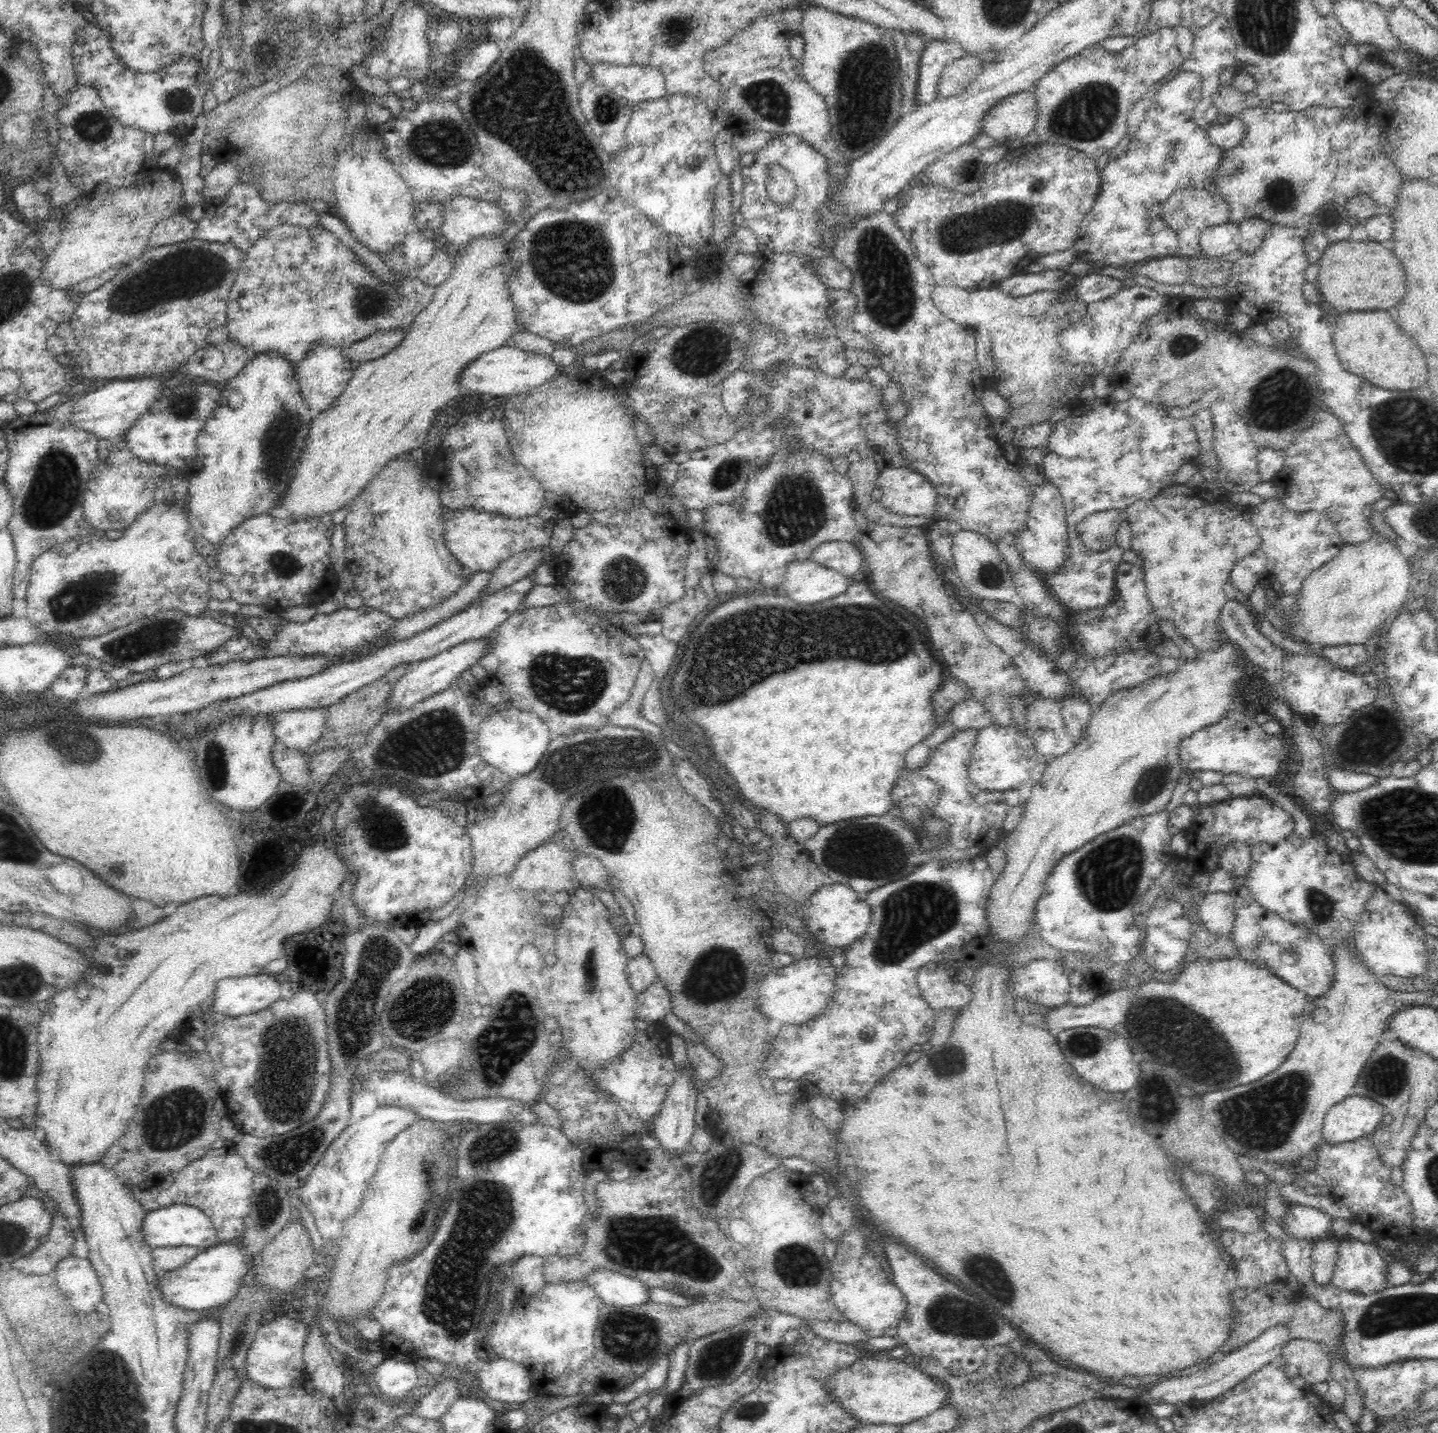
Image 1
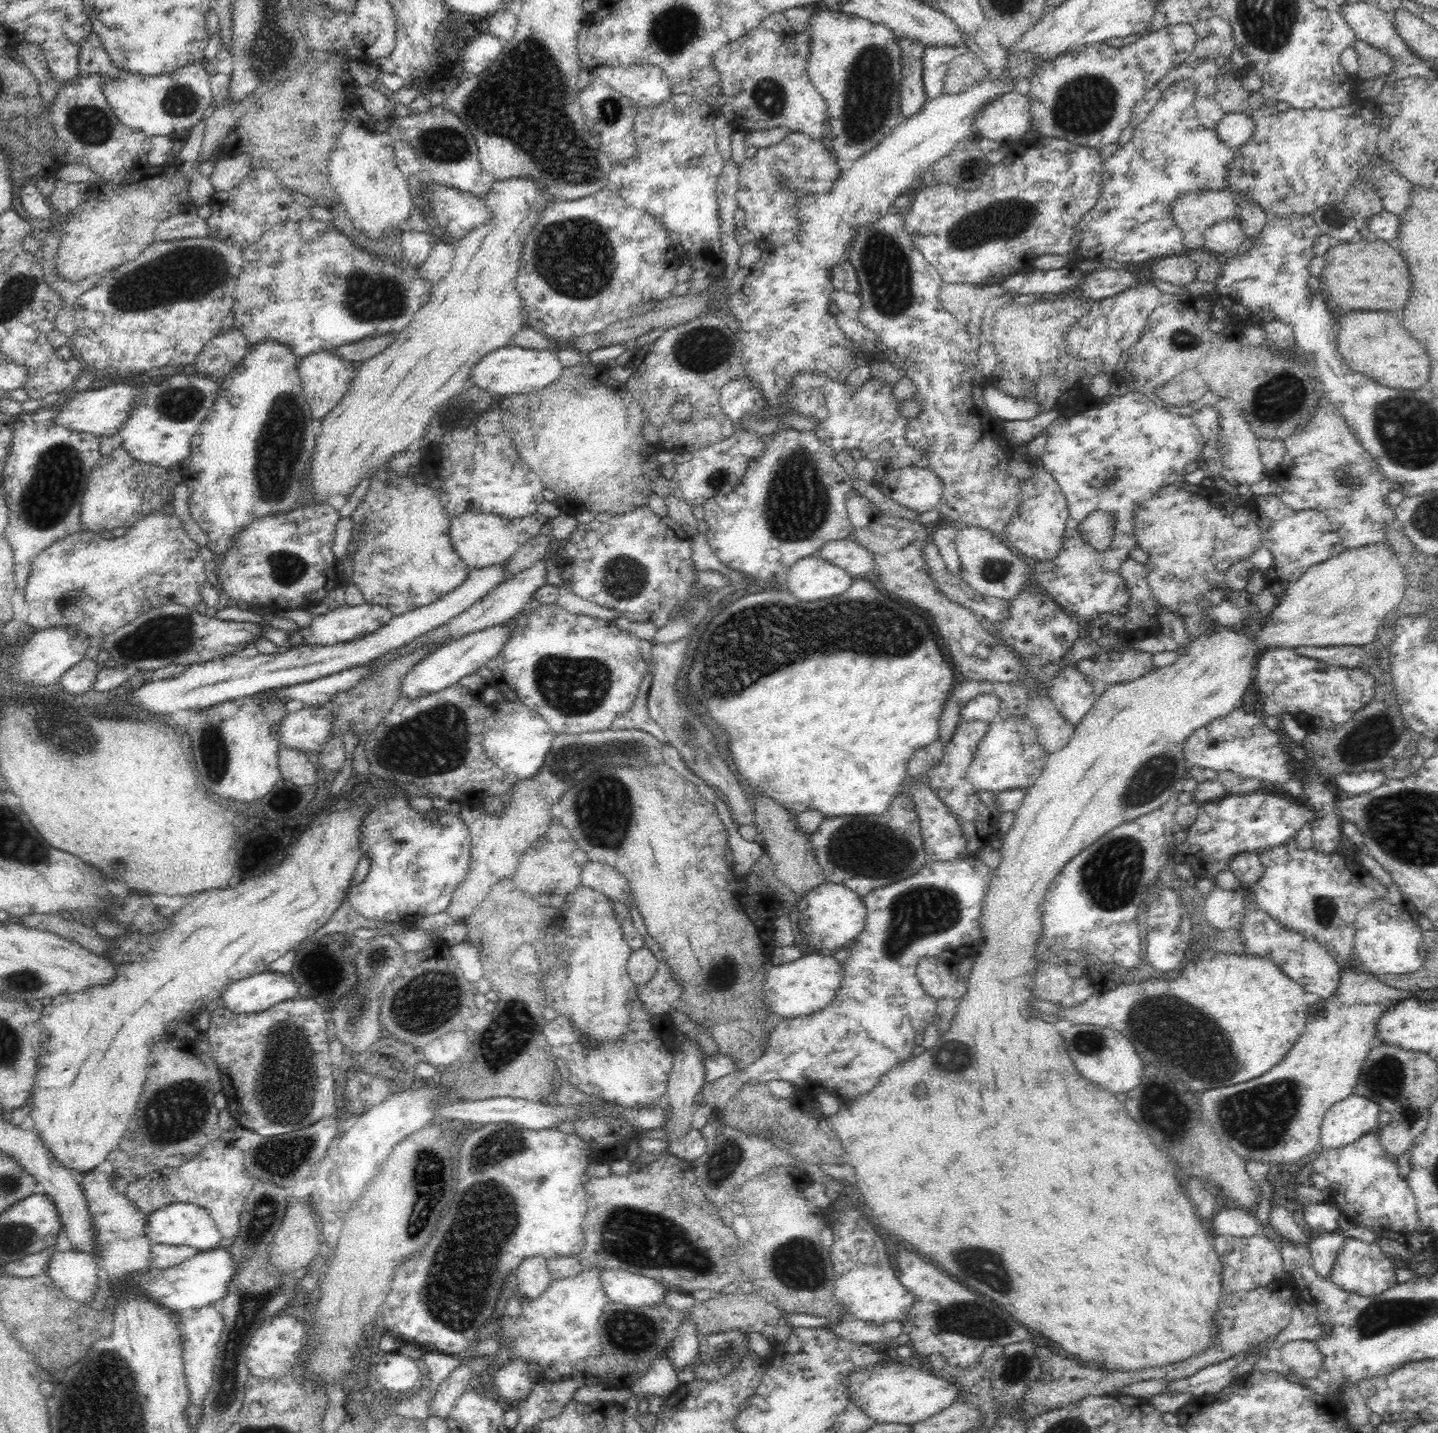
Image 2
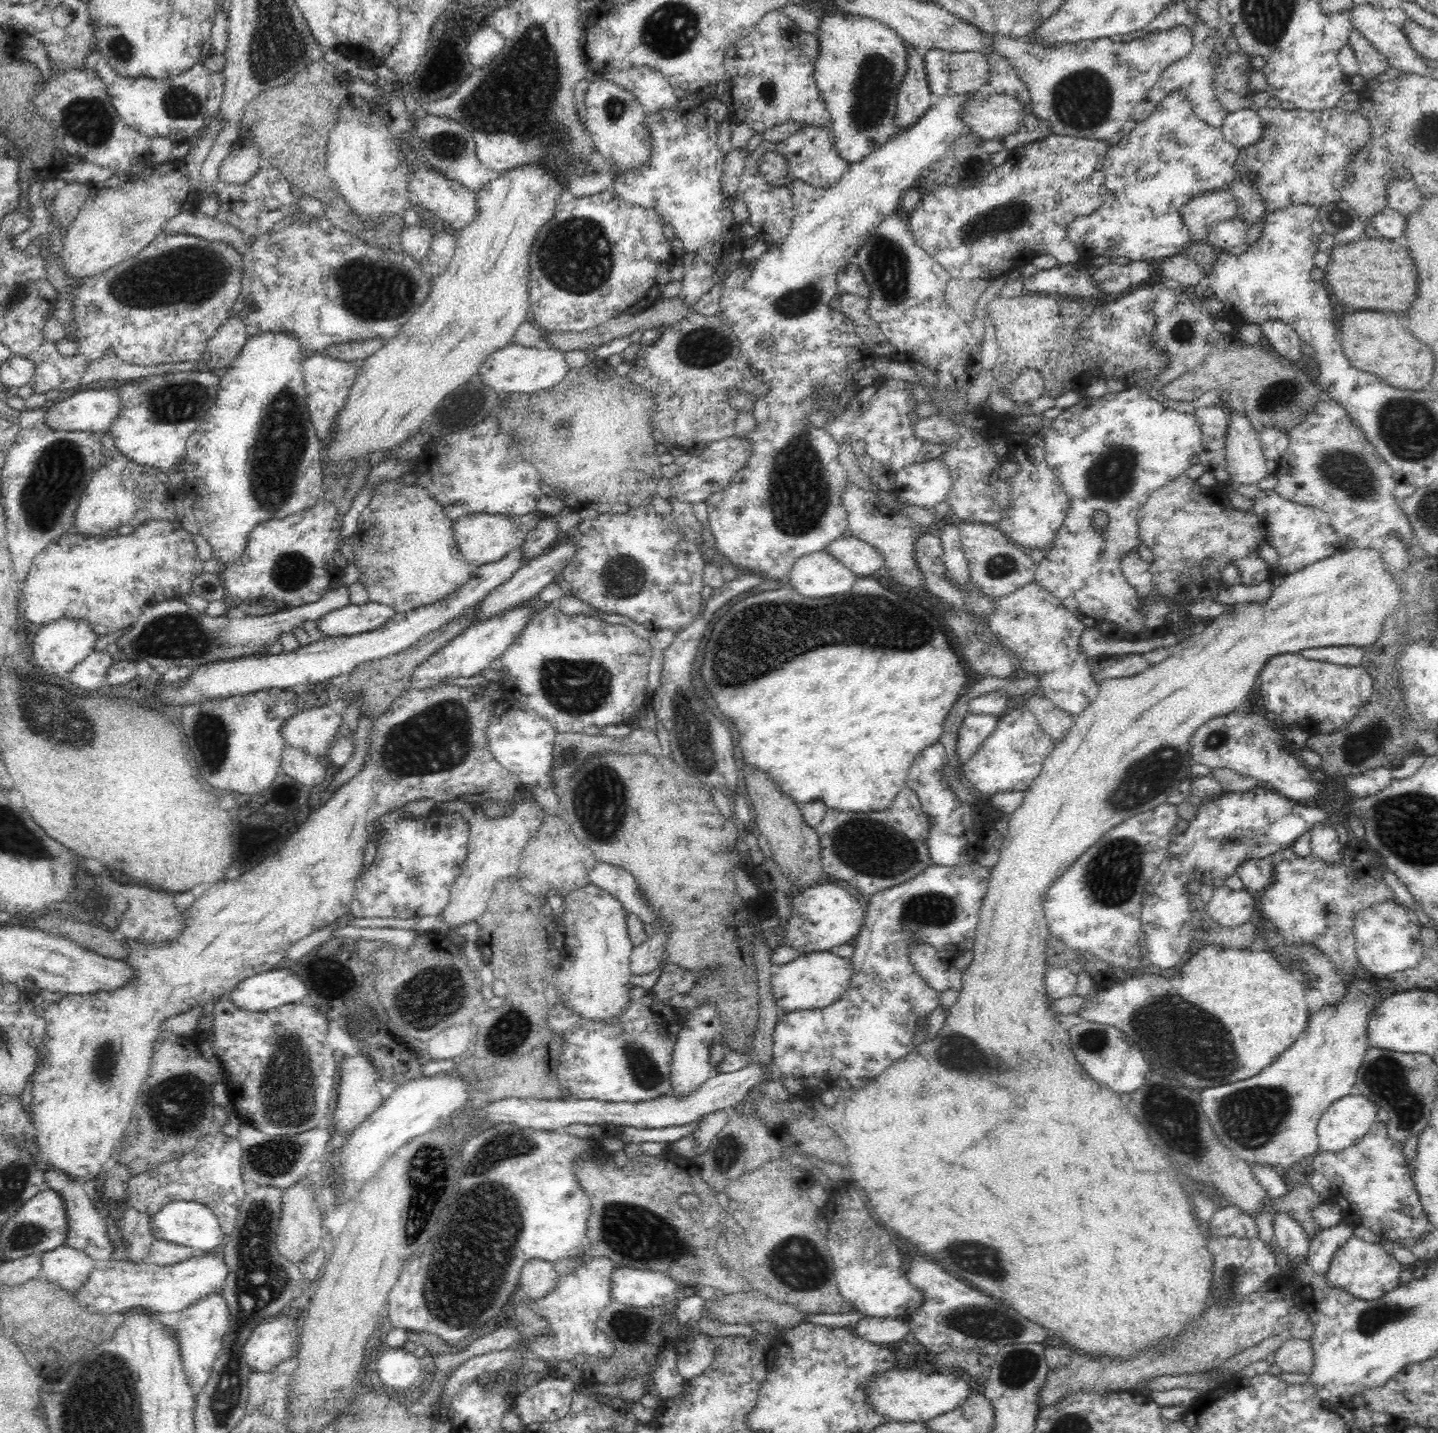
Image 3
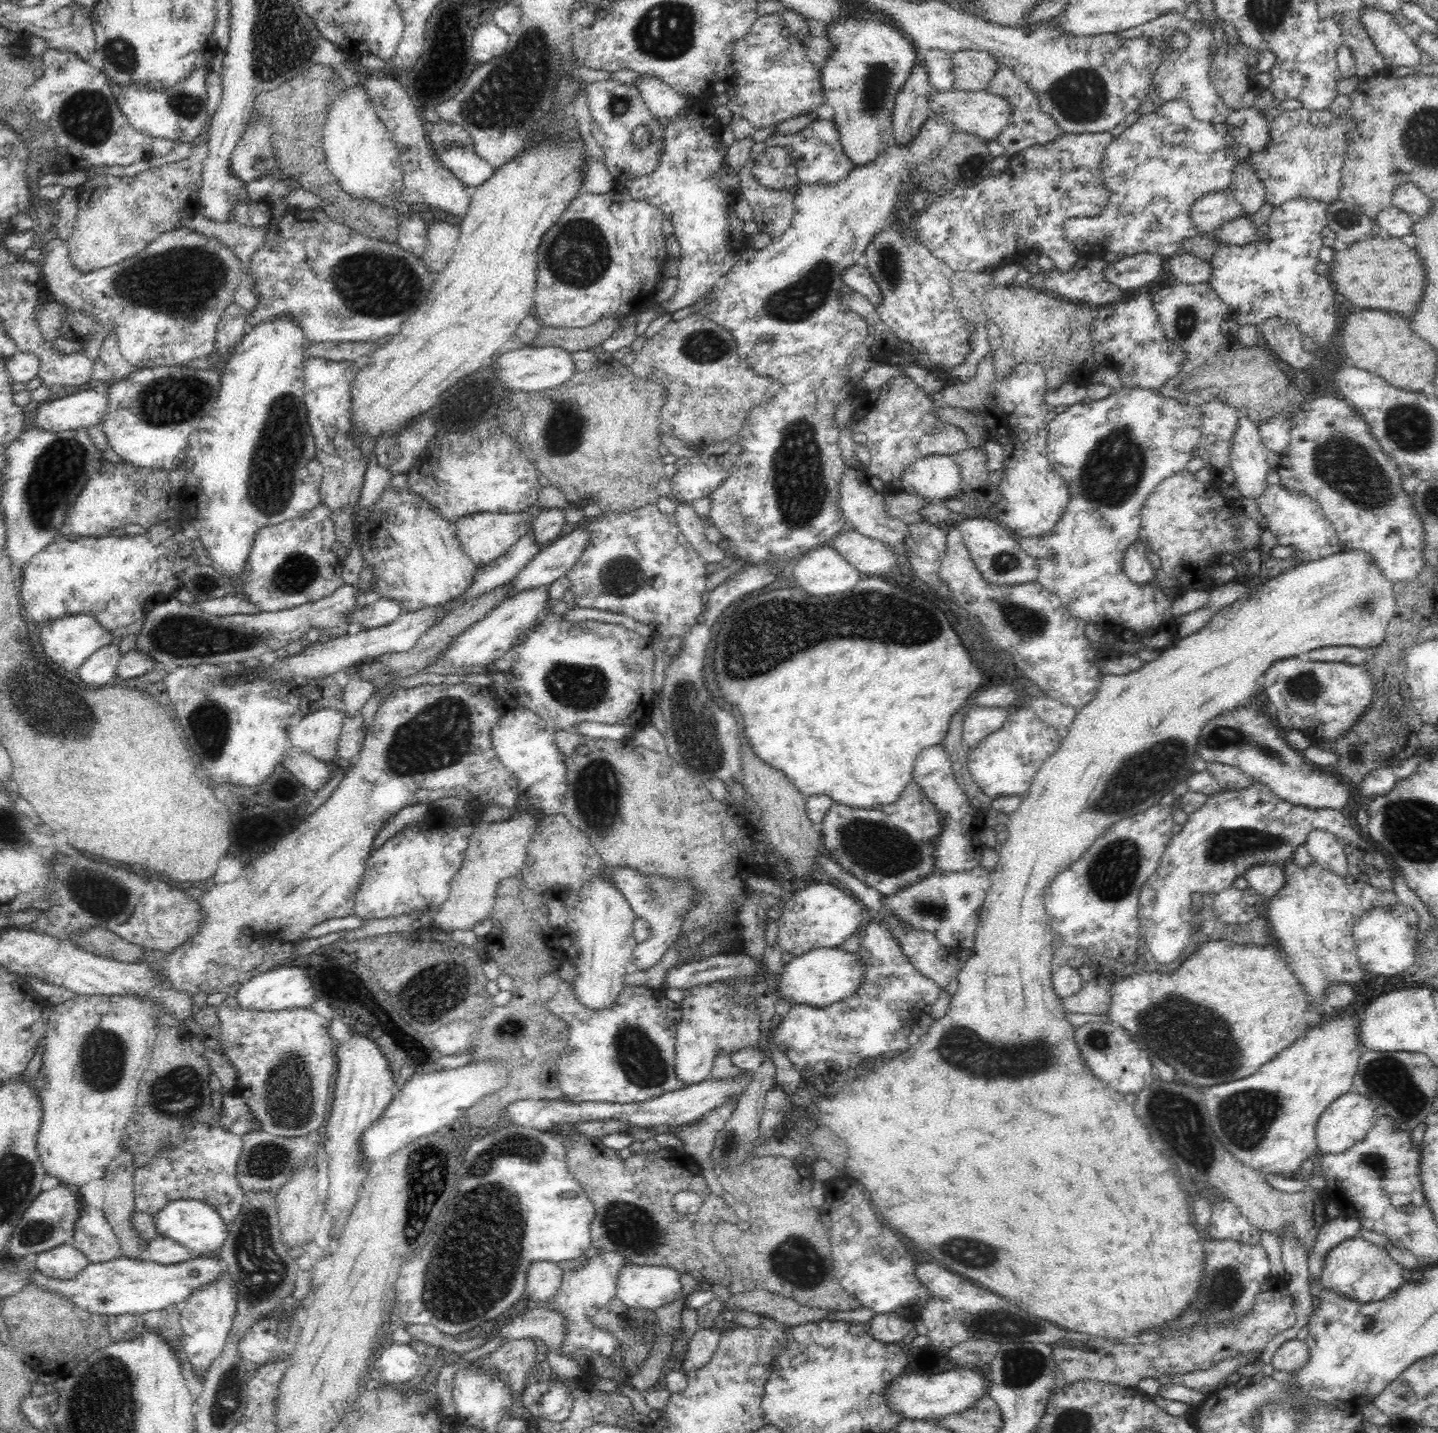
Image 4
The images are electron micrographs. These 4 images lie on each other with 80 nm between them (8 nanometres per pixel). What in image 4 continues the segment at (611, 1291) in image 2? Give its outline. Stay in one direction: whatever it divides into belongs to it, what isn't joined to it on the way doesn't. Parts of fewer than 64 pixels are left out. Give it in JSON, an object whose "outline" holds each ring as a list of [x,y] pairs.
{"outline":[[[626,1265],[618,1273],[615,1297],[628,1308],[658,1309],[679,1298],[680,1277],[667,1266]]]}

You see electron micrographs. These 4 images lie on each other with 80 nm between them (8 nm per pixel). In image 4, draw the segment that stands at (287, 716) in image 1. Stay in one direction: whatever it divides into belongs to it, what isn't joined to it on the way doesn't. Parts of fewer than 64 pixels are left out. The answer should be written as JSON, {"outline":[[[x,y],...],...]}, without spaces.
{"outline":[[[324,708],[299,718],[288,733],[290,746],[318,760],[338,766],[337,746],[343,725],[343,712]]]}

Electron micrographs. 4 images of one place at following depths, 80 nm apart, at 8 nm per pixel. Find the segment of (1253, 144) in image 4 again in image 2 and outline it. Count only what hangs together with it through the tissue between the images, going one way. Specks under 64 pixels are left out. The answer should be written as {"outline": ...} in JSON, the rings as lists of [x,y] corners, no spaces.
{"outline":[[[1247,110],[1240,114],[1224,115],[1213,130],[1221,142],[1235,149],[1242,146],[1251,137],[1256,130],[1256,123],[1253,122]]]}

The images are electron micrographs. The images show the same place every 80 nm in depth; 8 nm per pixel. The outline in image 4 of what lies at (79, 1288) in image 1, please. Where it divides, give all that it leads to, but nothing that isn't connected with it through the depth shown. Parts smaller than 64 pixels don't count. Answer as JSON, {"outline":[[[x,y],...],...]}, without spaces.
{"outline":[[[63,1244],[33,1256],[37,1270],[52,1279],[74,1279],[90,1262],[72,1244]]]}

